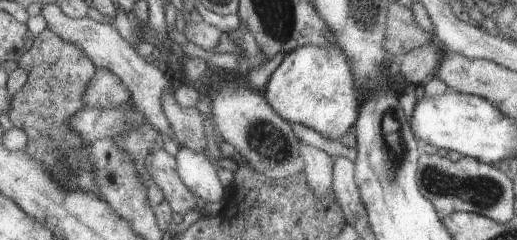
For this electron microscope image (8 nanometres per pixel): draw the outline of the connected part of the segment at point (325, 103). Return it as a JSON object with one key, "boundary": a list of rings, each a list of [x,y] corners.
{"boundary":[[[310,44],[286,53],[279,67],[269,76],[263,95],[283,120],[305,125],[324,138],[338,141],[349,128],[356,126],[363,92],[367,90],[357,86],[351,62],[337,46]]]}

